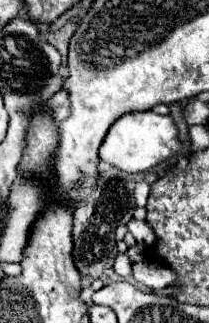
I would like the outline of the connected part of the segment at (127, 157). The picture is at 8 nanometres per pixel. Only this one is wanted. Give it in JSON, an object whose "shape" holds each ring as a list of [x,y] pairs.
{"shape":[[[135,111],[121,115],[109,127],[99,147],[99,159],[111,163],[113,167],[119,167],[121,171],[139,173],[139,171],[149,171],[151,167],[169,159],[177,151],[179,151],[177,127],[169,115],[157,115],[153,111]]]}

